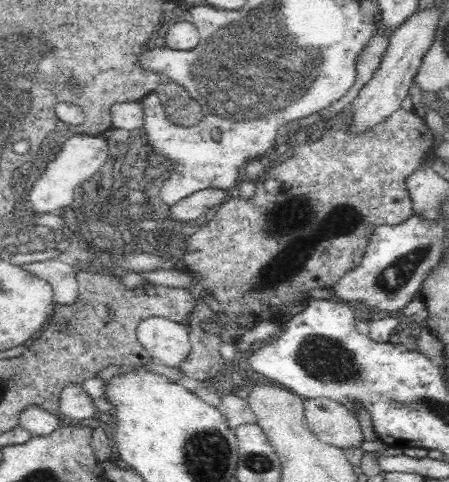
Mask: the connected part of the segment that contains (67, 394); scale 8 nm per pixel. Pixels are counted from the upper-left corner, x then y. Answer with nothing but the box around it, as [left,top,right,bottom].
[58,385,96,423]

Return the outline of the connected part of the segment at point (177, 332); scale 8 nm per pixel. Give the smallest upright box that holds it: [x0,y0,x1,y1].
[137,317,191,368]

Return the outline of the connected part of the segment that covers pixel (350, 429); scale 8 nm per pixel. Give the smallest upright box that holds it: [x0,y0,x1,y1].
[302,397,364,451]

